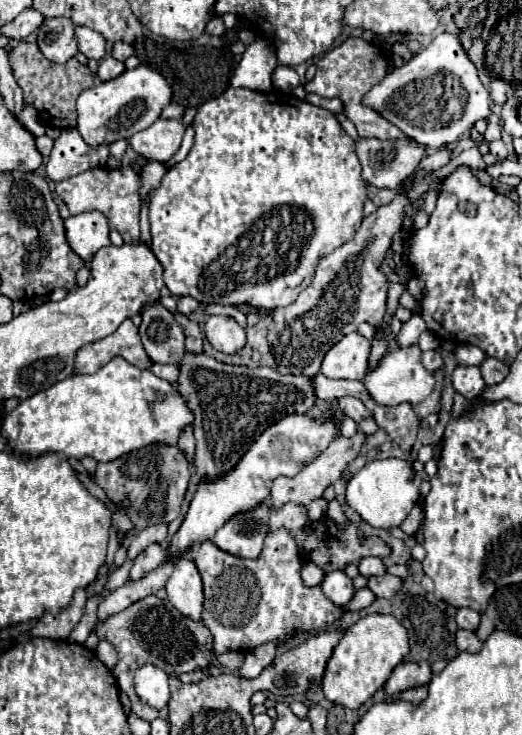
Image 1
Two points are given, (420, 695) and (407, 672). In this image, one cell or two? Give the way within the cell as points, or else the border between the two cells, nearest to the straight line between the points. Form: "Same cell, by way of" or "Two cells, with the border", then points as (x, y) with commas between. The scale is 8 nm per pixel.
Two cells, with the border (396, 697), (403, 693), (403, 691), (407, 691), (407, 689), (414, 689), (415, 687), (422, 687), (423, 685), (428, 686)

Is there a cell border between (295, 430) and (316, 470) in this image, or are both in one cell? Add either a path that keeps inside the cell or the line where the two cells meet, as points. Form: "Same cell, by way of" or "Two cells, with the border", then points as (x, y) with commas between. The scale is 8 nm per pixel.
Two cells, with the border (276, 479), (280, 476), (295, 477), (301, 469), (304, 469), (323, 451), (326, 451), (331, 441), (334, 441), (335, 437), (339, 435)

